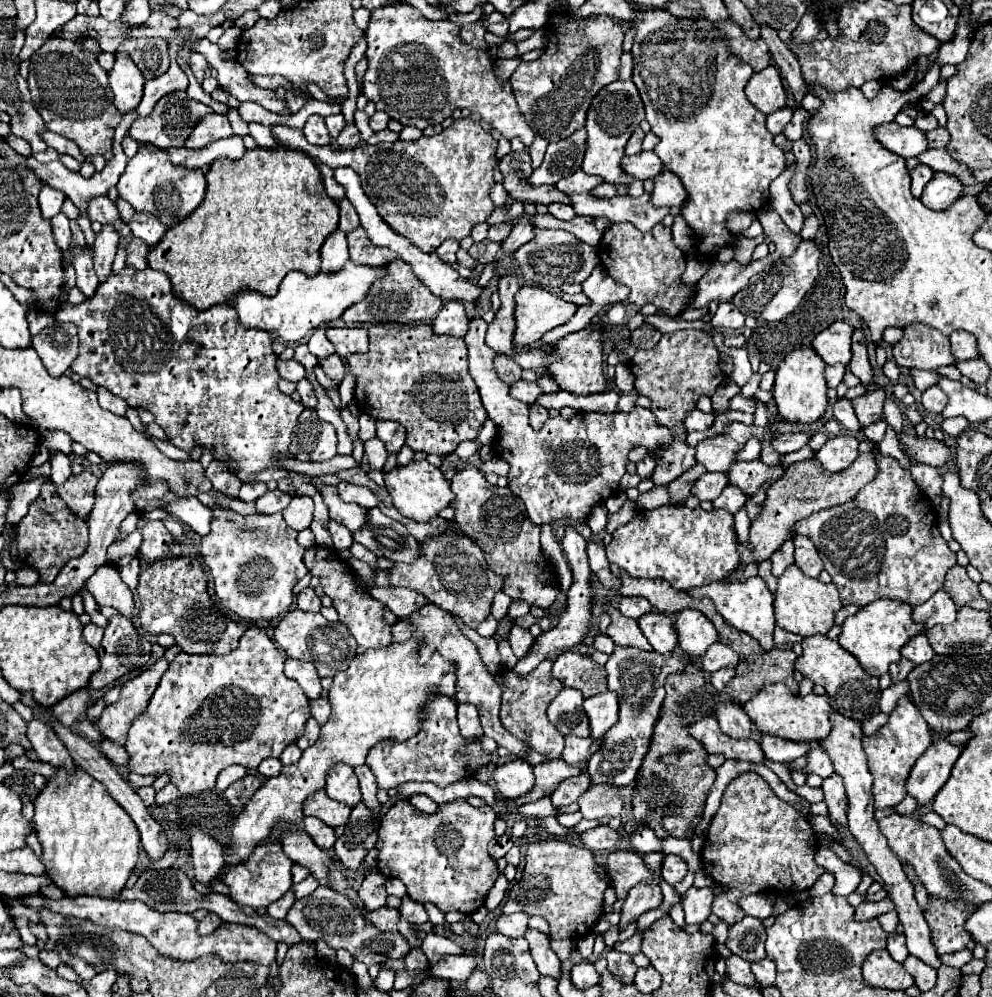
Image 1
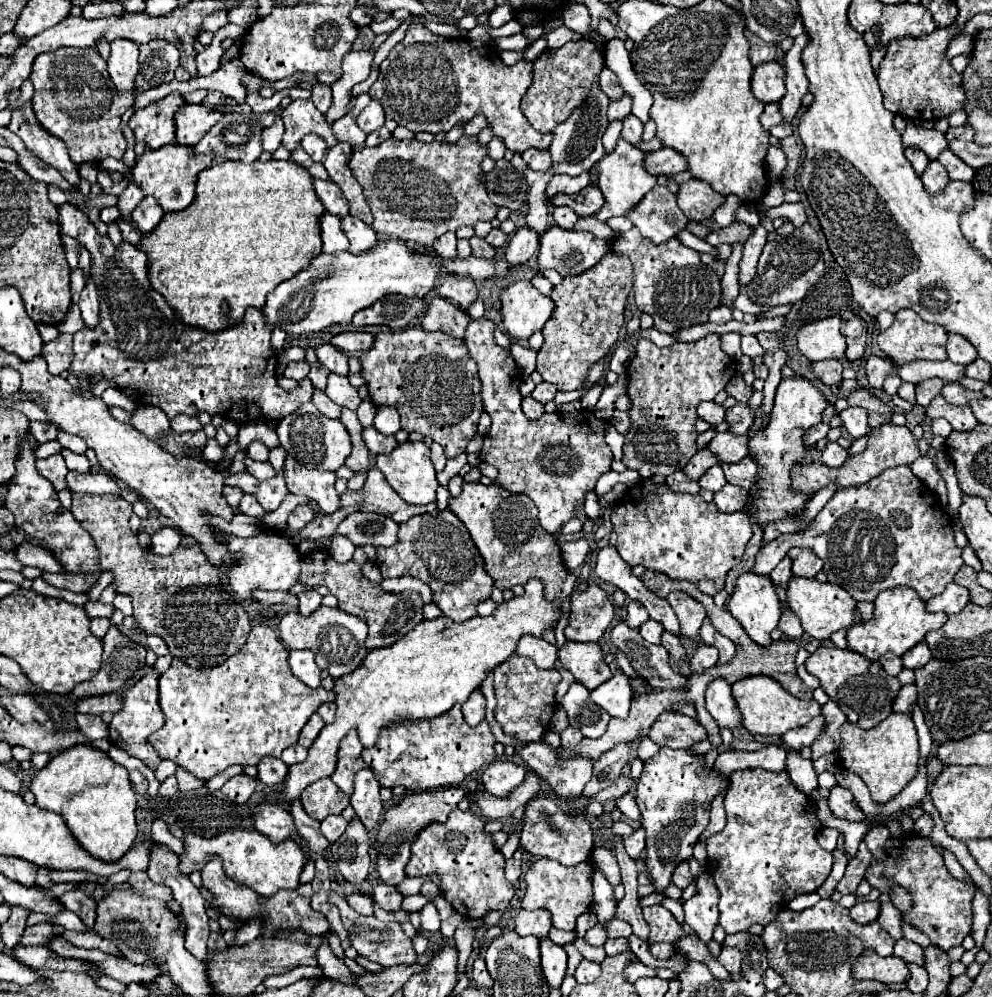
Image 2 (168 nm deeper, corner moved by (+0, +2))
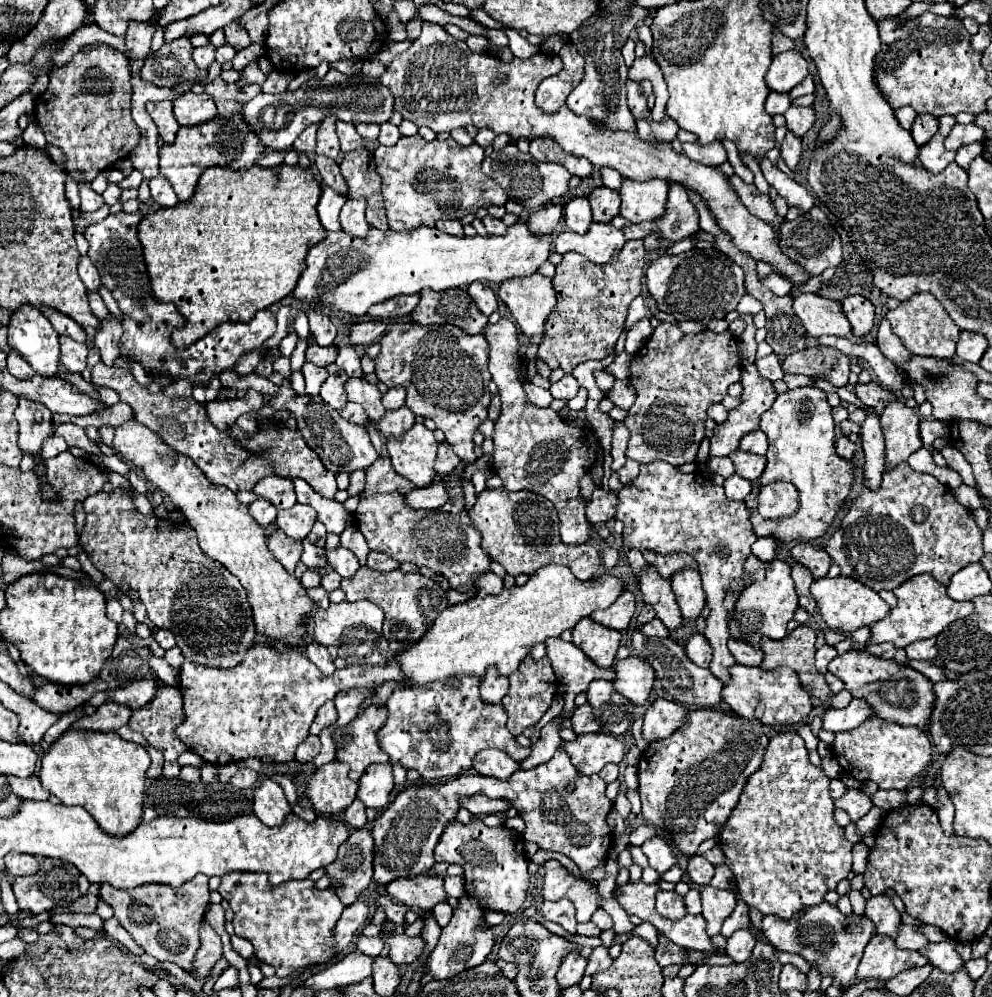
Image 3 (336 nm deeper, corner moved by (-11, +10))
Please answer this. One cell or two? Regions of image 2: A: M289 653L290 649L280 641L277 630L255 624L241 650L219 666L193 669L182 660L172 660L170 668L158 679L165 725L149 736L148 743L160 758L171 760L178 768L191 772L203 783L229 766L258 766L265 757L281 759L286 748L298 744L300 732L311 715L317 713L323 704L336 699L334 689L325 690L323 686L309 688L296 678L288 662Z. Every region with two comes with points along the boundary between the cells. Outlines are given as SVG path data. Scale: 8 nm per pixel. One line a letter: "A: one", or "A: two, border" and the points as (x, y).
A: one

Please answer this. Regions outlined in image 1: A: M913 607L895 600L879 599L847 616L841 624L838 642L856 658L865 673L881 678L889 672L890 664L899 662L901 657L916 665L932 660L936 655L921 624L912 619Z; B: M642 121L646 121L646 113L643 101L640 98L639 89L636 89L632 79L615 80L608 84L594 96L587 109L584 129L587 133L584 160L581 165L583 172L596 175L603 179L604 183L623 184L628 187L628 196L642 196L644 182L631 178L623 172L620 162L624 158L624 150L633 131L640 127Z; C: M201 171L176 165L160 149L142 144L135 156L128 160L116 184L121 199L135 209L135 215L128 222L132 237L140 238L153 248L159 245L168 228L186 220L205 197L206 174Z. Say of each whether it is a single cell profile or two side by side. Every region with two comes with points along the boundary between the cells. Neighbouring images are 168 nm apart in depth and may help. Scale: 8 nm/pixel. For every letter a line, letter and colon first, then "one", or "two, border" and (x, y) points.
A: two, border (924, 632), (916, 633), (902, 646), (900, 649), (902, 656)
B: one
C: two, border (135, 213), (150, 213), (167, 228)

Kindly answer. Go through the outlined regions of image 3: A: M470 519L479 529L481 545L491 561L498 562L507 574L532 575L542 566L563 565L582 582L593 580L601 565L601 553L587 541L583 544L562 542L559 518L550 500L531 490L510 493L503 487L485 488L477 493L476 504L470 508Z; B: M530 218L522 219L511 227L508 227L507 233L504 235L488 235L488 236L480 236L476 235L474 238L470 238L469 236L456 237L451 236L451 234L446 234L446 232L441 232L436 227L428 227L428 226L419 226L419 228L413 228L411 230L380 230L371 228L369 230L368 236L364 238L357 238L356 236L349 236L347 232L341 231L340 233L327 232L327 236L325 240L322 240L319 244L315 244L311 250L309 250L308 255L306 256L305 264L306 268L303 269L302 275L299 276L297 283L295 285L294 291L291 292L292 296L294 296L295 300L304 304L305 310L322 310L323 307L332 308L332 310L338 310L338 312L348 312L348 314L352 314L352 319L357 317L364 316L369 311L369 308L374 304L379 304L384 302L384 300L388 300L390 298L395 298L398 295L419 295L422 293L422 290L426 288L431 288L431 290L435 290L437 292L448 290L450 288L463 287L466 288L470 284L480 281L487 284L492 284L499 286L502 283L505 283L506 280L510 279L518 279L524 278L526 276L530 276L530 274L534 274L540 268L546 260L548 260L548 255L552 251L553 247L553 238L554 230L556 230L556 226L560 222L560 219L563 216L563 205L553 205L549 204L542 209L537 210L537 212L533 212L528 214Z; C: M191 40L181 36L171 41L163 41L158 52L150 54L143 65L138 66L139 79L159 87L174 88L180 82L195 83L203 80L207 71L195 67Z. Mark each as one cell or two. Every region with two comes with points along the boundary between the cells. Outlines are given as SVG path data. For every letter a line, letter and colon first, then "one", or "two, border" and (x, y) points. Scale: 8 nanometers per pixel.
A: one
B: two, border (525, 220), (524, 223), (535, 237), (551, 237)
C: one

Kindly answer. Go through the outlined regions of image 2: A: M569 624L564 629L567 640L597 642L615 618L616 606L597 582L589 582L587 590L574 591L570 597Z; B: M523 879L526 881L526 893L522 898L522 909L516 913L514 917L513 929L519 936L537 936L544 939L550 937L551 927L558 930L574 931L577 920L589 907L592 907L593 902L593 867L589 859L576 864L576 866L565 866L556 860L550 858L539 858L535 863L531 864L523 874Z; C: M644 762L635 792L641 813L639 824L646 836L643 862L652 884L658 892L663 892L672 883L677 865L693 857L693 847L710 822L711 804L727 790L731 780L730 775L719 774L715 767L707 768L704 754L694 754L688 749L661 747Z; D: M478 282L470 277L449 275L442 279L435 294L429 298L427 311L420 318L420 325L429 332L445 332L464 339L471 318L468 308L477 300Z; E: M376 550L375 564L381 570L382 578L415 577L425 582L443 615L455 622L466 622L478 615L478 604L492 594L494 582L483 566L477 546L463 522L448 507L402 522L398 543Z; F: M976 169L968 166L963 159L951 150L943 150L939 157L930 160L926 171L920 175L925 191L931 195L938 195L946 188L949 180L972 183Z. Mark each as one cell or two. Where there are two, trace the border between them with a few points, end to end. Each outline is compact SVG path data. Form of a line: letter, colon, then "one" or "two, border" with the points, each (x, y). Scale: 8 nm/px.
A: one
B: two, border (522, 909), (544, 908), (551, 915), (553, 926)
C: one
D: two, border (435, 294), (449, 299), (466, 311)
E: one
F: two, border (935, 159), (946, 169), (950, 179)

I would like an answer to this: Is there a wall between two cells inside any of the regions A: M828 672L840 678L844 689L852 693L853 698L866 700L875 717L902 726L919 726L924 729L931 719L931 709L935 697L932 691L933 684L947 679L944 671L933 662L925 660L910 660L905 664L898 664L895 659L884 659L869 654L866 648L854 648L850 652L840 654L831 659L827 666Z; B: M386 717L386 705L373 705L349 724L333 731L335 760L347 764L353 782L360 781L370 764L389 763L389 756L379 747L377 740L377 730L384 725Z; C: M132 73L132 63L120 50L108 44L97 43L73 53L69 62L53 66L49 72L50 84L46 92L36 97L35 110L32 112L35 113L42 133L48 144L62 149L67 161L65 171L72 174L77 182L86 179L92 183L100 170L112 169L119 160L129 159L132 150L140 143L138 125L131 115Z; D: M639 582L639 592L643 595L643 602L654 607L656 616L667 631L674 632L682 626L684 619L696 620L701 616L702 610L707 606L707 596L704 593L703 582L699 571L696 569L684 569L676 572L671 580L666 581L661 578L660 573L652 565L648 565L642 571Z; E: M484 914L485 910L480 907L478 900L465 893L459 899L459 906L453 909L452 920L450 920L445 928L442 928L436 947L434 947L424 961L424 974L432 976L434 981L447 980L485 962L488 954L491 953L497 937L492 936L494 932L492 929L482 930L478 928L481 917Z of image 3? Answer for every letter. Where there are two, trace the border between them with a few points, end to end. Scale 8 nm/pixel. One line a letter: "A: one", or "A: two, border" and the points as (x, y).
A: two, border (903, 664), (913, 667), (933, 683)
B: one
C: one
D: two, border (669, 580), (677, 606), (685, 618)
E: one

